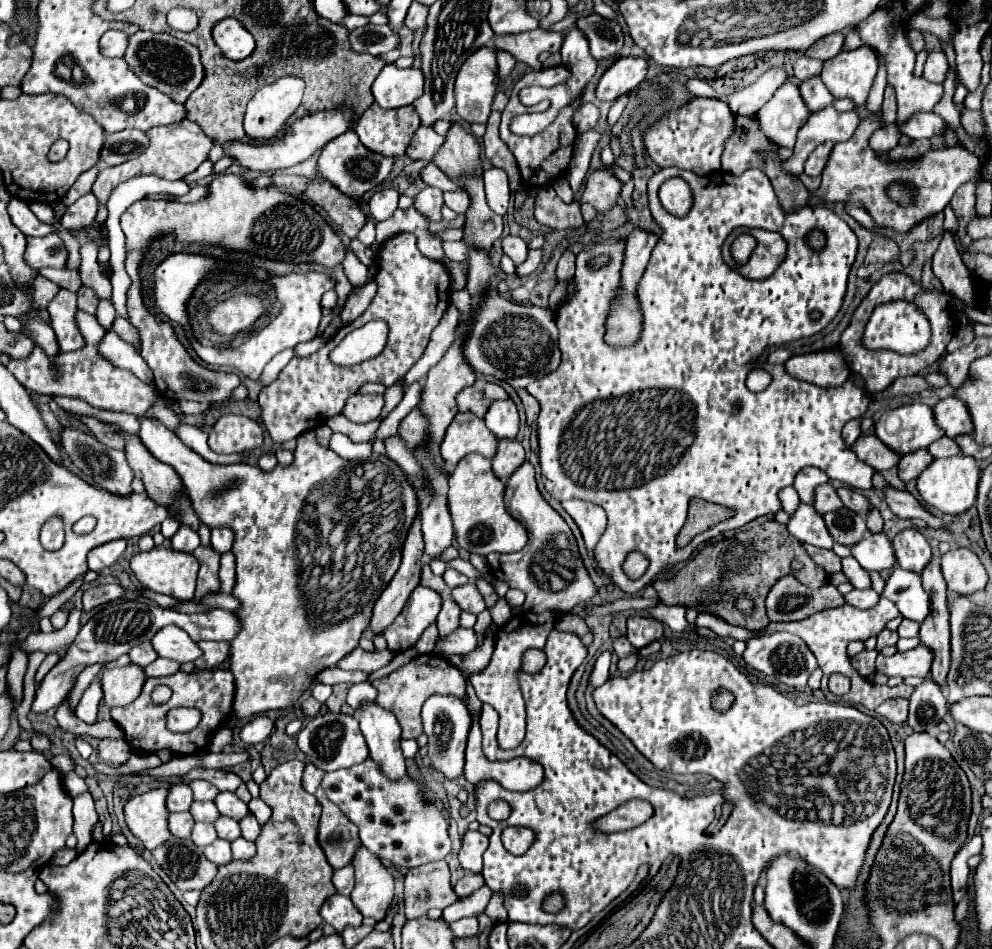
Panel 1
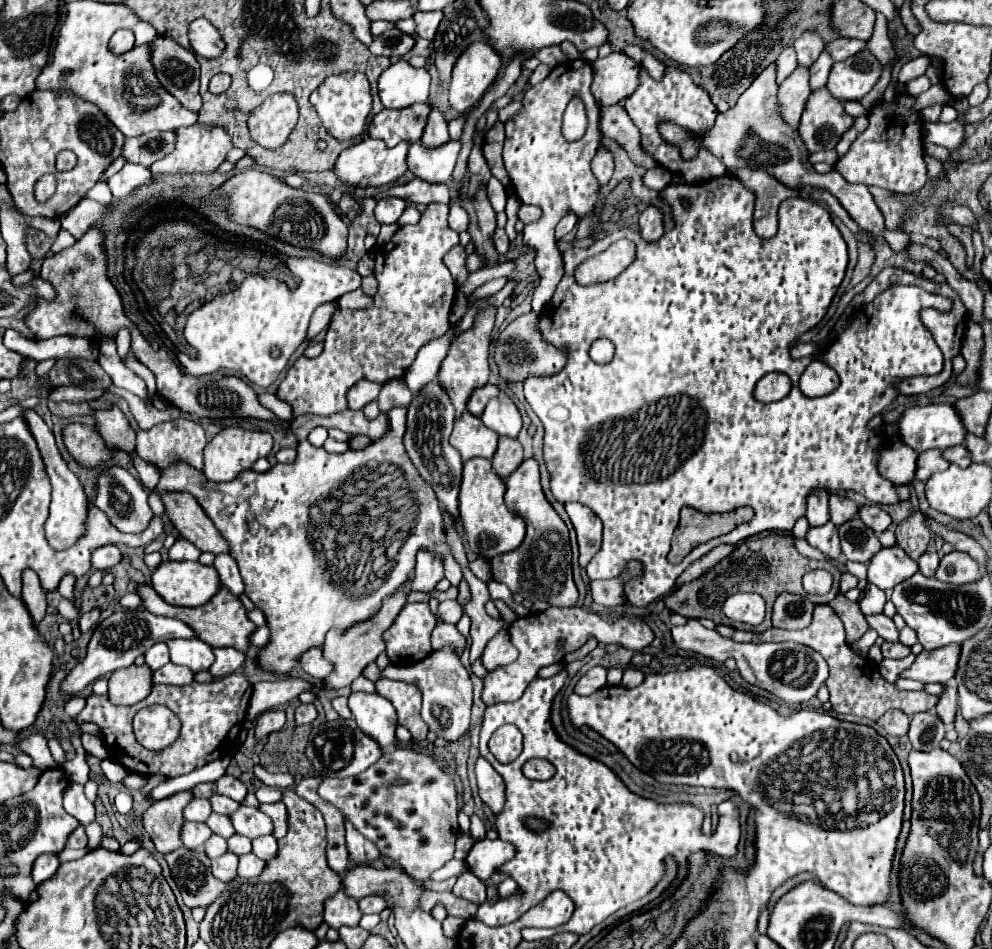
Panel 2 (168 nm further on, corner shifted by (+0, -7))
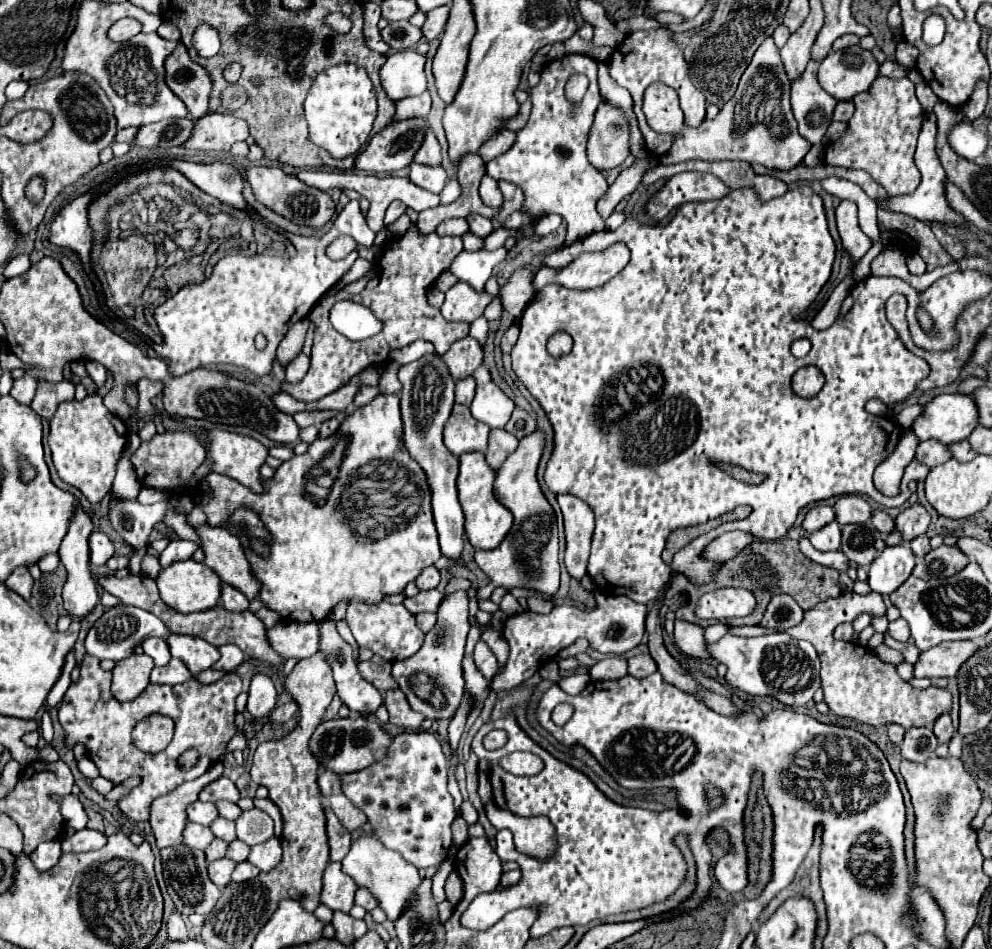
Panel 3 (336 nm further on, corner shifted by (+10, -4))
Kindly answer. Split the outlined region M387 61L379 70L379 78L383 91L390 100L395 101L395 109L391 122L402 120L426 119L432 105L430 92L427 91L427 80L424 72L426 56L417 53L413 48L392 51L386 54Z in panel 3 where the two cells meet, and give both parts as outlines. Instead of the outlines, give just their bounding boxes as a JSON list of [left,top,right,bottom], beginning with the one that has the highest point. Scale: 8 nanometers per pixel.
[[379,48,427,101],[391,91,432,122]]

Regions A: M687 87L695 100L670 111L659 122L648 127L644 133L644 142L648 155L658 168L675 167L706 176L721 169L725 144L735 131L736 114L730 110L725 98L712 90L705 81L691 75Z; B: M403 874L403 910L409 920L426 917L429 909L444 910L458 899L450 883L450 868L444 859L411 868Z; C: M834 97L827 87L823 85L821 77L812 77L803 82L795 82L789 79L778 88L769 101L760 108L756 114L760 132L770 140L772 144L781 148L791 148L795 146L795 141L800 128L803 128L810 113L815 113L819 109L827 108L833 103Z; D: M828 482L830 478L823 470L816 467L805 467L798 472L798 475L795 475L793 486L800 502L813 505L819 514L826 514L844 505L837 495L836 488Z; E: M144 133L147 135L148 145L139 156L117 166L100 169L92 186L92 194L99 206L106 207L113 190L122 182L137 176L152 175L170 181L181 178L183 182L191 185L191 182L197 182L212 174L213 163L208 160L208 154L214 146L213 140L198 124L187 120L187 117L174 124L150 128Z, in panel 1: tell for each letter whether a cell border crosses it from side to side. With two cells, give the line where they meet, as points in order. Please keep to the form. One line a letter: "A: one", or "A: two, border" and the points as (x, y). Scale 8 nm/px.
A: two, border (695, 97), (709, 97), (723, 98)
B: one
C: two, border (798, 83), (797, 87), (802, 101), (810, 112)
D: two, border (827, 483), (822, 483), (813, 490), (812, 504)
E: two, border (207, 160), (205, 159), (193, 171), (181, 178)

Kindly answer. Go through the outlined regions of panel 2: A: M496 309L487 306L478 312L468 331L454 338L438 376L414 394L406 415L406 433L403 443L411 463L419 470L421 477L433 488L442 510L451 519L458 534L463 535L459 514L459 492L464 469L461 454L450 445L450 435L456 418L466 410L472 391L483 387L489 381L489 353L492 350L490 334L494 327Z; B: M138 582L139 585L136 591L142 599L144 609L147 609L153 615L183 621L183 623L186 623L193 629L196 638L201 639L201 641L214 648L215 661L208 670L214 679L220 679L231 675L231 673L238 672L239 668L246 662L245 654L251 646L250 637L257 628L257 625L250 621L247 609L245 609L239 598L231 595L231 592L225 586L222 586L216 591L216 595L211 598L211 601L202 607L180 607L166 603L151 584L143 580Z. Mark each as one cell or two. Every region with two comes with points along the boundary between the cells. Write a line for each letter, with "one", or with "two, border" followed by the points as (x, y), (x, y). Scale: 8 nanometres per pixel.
A: two, border (437, 378), (450, 399), (456, 417)
B: two, border (214, 648), (235, 646), (245, 653)

